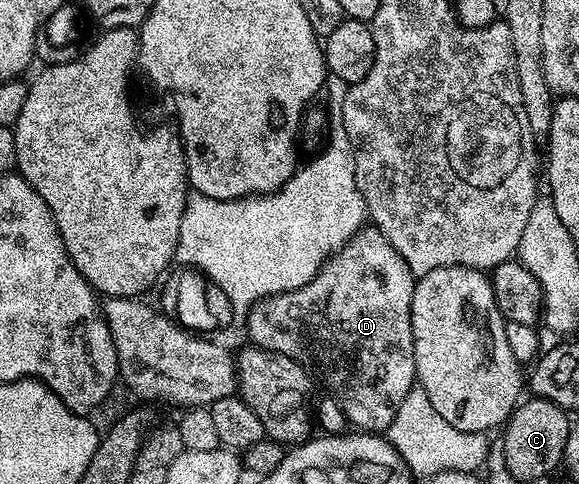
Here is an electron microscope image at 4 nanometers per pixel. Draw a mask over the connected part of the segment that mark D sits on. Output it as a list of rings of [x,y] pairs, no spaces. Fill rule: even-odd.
[[[365,227],[357,231],[340,248],[340,252],[333,253],[329,257],[328,262],[320,268],[318,275],[314,275],[314,279],[310,283],[289,293],[278,293],[274,297],[266,297],[253,305],[246,314],[249,337],[247,340],[260,349],[269,349],[272,353],[281,353],[290,359],[299,361],[309,370],[320,369],[325,383],[328,384],[327,392],[335,397],[336,402],[342,407],[349,426],[356,431],[379,434],[381,431],[387,431],[390,423],[394,423],[394,415],[398,415],[398,407],[402,407],[402,399],[406,399],[408,392],[417,384],[416,368],[414,367],[414,339],[412,338],[412,300],[416,283],[417,278],[410,271],[406,259],[402,259],[402,255],[398,255],[398,251],[394,251],[394,247],[386,239],[386,235],[382,235],[382,231],[375,227]]]

